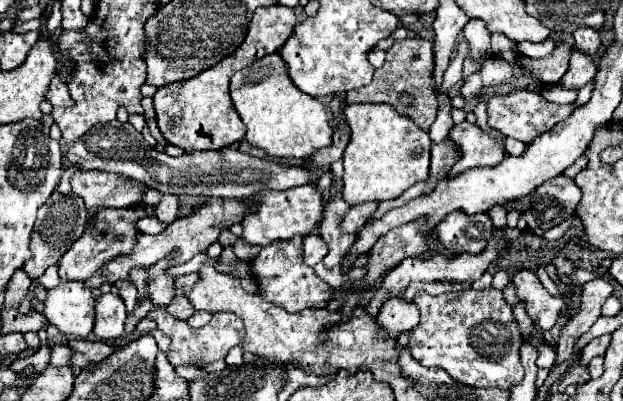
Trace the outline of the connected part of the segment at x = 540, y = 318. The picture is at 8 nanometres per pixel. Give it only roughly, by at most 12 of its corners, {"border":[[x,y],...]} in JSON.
{"border":[[519,269],[511,281],[527,315],[549,331],[563,307],[535,271]]}

